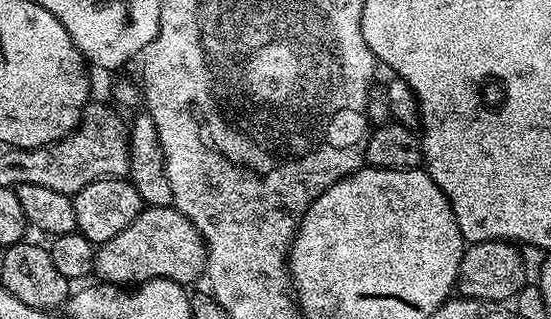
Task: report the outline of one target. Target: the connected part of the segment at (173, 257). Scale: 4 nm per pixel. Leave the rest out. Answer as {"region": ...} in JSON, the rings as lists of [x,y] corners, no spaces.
{"region":[[[142,207],[127,230],[100,245],[93,258],[93,272],[98,281],[134,286],[151,279],[170,279],[190,286],[205,276],[205,240],[192,222],[178,208]]]}

